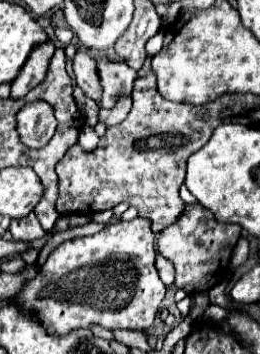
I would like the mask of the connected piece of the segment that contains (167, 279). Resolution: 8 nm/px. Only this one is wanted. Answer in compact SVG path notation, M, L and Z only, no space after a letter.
M157 255L155 265L157 265L157 271L159 271L161 281L163 281L167 287L173 285L173 279L175 279L175 269L173 269L173 265L171 265L165 257L161 257L161 255Z

